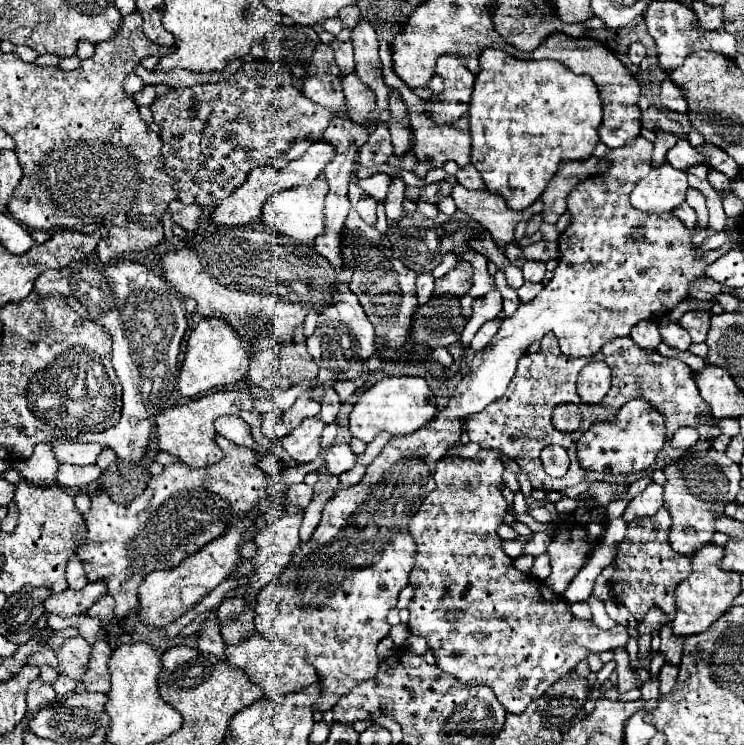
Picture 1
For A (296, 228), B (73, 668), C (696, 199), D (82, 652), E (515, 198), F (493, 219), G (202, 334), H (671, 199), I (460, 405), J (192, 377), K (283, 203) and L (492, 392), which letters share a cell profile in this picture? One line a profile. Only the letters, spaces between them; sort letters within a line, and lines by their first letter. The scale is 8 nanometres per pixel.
A K
B D
C
E
F
G J
H
I L

